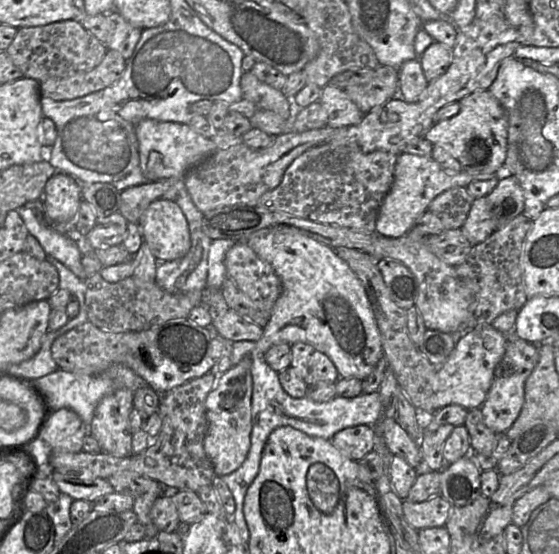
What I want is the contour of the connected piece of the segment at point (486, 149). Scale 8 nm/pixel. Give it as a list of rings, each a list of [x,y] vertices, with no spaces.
[[[489,90],[473,92],[459,101],[459,113],[435,122],[425,135],[433,145],[439,145],[458,160],[471,175],[496,175],[502,172],[507,152],[507,114]]]

